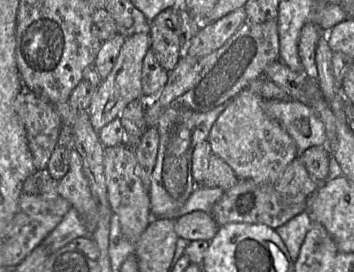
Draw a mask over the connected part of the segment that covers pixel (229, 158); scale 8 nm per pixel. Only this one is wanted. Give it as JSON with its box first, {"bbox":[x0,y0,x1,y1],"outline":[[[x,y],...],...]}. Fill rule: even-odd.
{"bbox":[208,89,300,185],"outline":[[[243,89],[218,116],[209,132],[208,142],[212,153],[231,166],[238,180],[250,179],[274,185],[300,151],[282,125],[264,111],[264,101],[259,94]]]}

